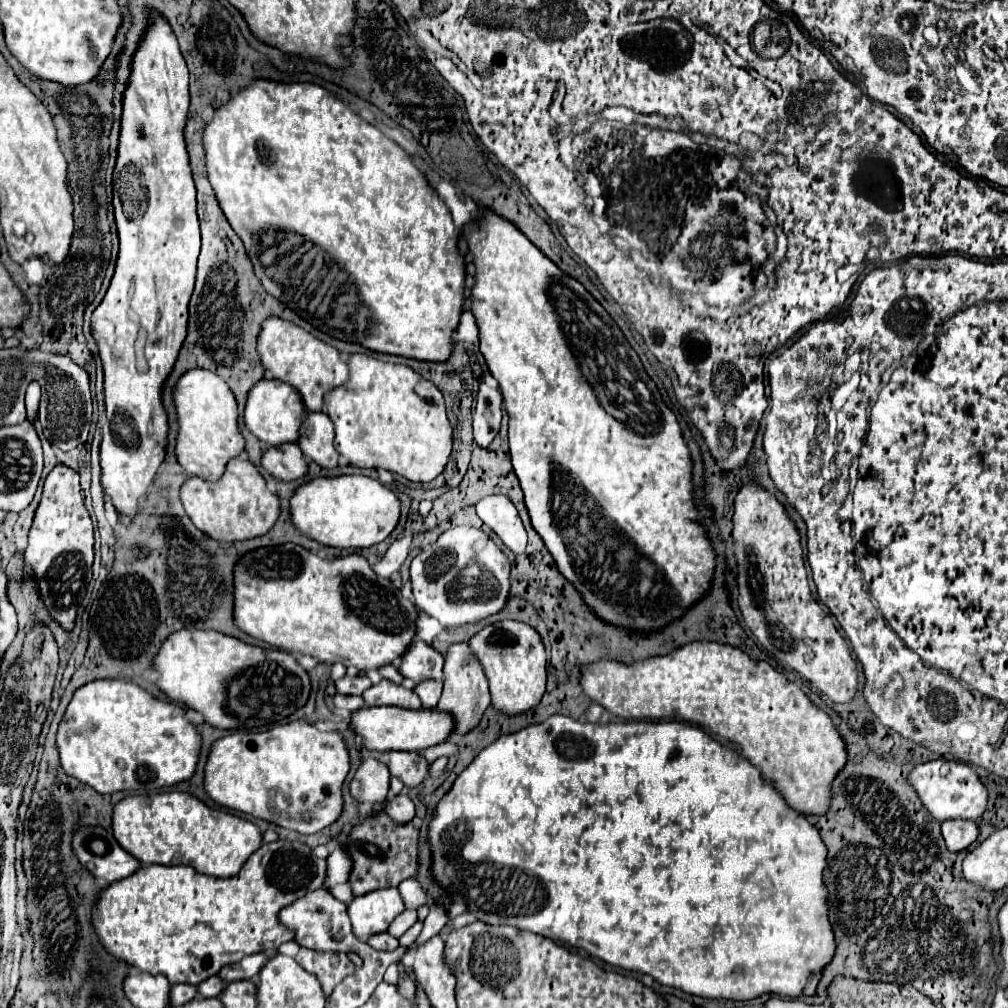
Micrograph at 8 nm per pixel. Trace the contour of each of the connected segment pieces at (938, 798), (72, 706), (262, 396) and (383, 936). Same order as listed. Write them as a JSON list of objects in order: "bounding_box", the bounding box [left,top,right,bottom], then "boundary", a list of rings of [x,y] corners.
[{"bounding_box":[907,758,987,822],"boundary":[[[939,758],[939,760],[933,760],[933,762],[919,764],[919,766],[915,766],[909,772],[907,782],[917,792],[919,800],[927,808],[929,816],[933,816],[939,822],[953,820],[953,818],[977,820],[985,812],[987,790],[983,788],[983,784],[977,778],[977,774],[973,772],[973,768],[969,764],[965,764],[965,762],[955,762],[955,760]]]},{"bounding_box":[55,680,201,794],"boundary":[[[93,680],[75,690],[59,722],[55,744],[65,774],[77,778],[101,794],[111,794],[119,790],[155,792],[163,786],[189,780],[195,772],[201,738],[195,726],[181,712],[177,712],[173,702],[159,700],[149,692],[145,694],[143,688],[137,684],[127,684],[125,680]]]},{"bounding_box":[245,378,307,446],"boundary":[[[261,378],[247,394],[245,404],[245,426],[267,446],[281,446],[285,442],[297,442],[297,428],[301,420],[307,416],[305,406],[301,404],[301,396],[297,390],[281,380]]]},{"bounding_box":[367,932,399,950],"boundary":[[[379,932],[379,934],[373,934],[369,940],[367,940],[369,946],[377,948],[377,950],[395,950],[399,946],[397,938],[389,936],[387,932]]]}]

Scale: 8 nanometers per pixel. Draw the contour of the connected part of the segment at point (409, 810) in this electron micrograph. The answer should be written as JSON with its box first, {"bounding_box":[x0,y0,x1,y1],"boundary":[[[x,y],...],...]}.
{"bounding_box":[383,794,415,824],"boundary":[[[397,794],[393,798],[387,798],[383,802],[383,812],[397,824],[405,824],[415,816],[415,806],[411,802],[409,796],[405,794]]]}

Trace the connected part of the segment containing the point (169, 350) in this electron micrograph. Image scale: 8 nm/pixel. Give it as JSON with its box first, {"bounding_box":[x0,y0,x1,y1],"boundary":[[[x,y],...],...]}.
{"bounding_box":[91,12,201,518],"boundary":[[[153,12],[151,18],[153,20],[149,20],[149,26],[145,28],[131,58],[131,74],[123,92],[121,132],[113,170],[113,214],[119,236],[119,256],[109,290],[91,316],[91,334],[97,342],[105,372],[107,422],[101,428],[101,484],[111,496],[115,508],[127,518],[133,518],[133,512],[137,512],[137,500],[147,492],[165,456],[167,414],[161,406],[161,386],[169,376],[173,360],[177,360],[177,352],[185,340],[187,304],[195,284],[197,256],[201,246],[199,220],[195,212],[195,184],[183,140],[189,108],[189,72],[165,16],[161,12]]]}

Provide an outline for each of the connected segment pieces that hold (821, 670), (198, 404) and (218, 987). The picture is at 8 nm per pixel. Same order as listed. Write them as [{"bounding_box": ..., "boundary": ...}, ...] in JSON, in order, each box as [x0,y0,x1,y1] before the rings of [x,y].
[{"bounding_box":[733,484,857,702],"boundary":[[[747,484],[735,498],[733,552],[737,560],[739,610],[765,650],[815,684],[833,702],[849,702],[857,686],[857,662],[839,634],[833,616],[813,598],[799,532],[777,498]]]},{"bounding_box":[173,368,245,480],"boundary":[[[195,368],[179,376],[173,388],[173,402],[177,410],[177,444],[175,456],[189,476],[201,476],[205,480],[217,480],[225,464],[239,456],[245,440],[237,428],[237,402],[225,380],[217,374]]]},{"bounding_box":[197,976,223,998],"boundary":[[[211,976],[209,980],[203,980],[197,986],[197,990],[199,990],[199,996],[203,996],[203,998],[215,998],[221,994],[223,984],[221,984],[221,980],[217,980],[217,976]]]}]

